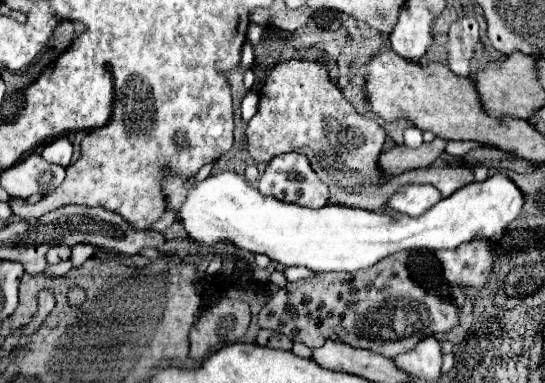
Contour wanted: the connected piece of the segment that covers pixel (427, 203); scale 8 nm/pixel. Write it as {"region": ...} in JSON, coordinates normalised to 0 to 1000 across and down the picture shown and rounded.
{"region":[[[771,480],[771,486],[738,486],[716,522],[708,538],[741,554],[749,564],[771,564],[782,548],[793,543],[793,533],[804,533],[807,517],[815,517],[807,507],[807,496],[800,496],[793,480]]]}

